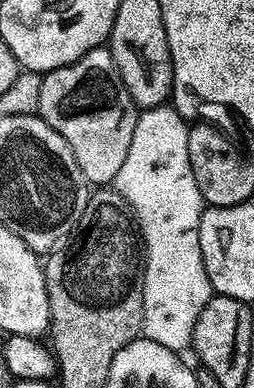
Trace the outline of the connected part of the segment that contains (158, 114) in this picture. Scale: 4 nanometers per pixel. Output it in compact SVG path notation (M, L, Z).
M171 104L140 109L129 153L125 155L125 164L121 164L121 172L117 172L113 183L114 189L135 211L135 221L145 247L142 337L176 352L183 352L186 346L188 349L192 345L191 337L195 332L197 318L213 297L199 239L199 225L205 203L197 188L197 180L193 180L193 168L189 168L189 126L183 123L183 117Z

